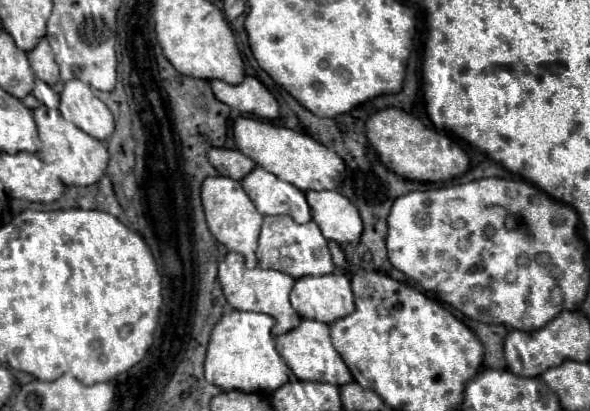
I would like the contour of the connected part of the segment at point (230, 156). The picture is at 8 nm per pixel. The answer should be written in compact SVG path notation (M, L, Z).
M210 148L208 158L210 158L210 164L218 170L218 174L234 180L242 180L254 168L254 162L248 156L244 156L240 150Z

